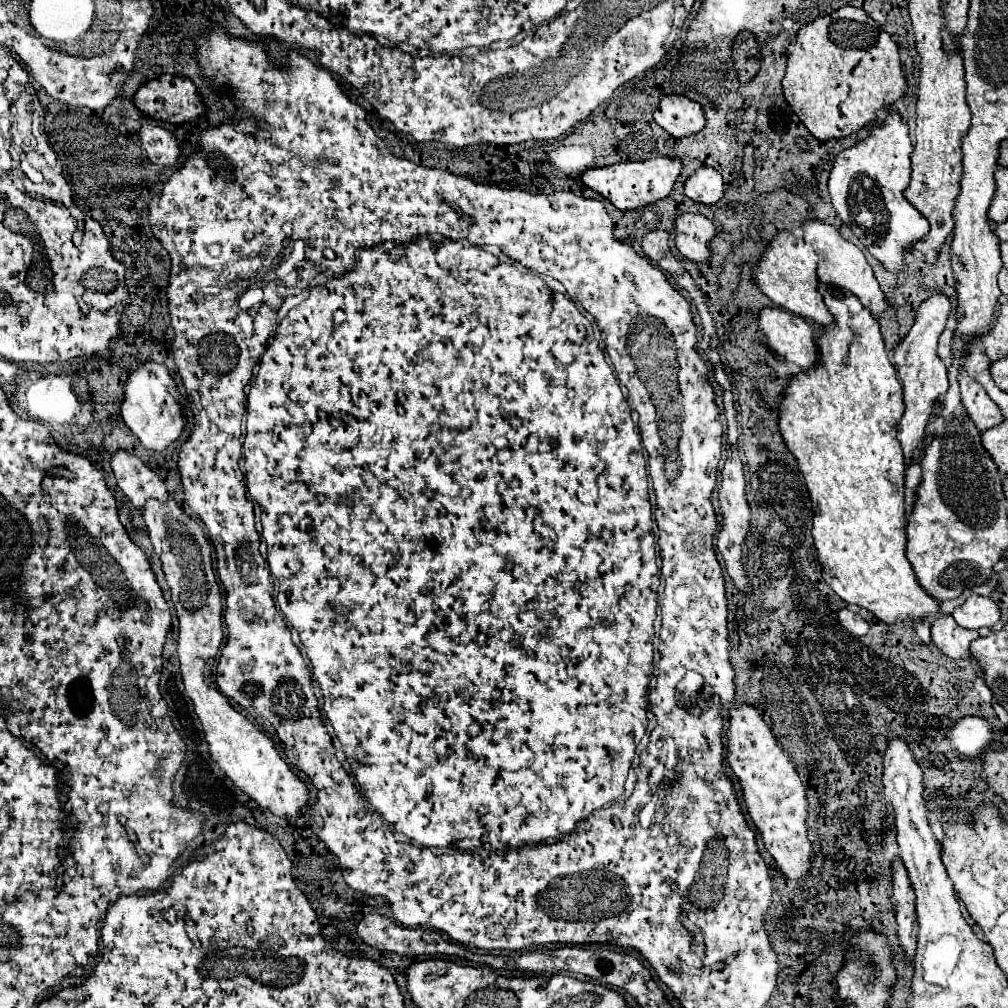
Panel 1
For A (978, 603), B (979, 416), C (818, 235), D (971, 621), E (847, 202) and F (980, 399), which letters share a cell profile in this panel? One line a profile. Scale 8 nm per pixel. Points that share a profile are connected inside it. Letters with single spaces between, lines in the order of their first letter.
A D
B F
C
E

